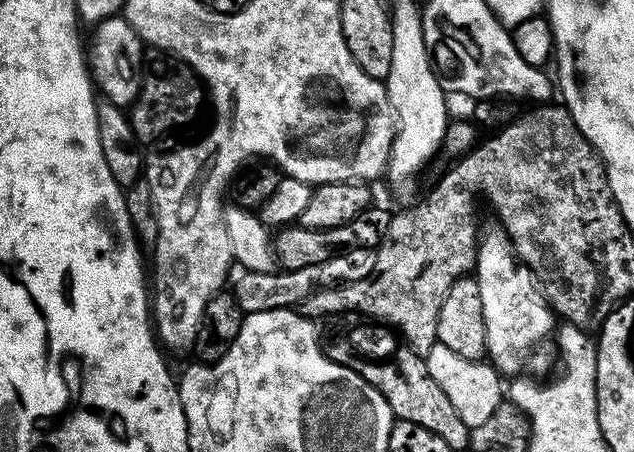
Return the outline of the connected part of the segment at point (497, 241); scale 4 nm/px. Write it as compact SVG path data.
M494 226L484 235L482 232L478 236L473 278L481 289L481 305L485 305L485 333L489 362L504 376L515 377L522 372L519 370L526 365L531 350L551 330L551 334L556 330L557 322L555 323L556 316L545 302L544 296L535 295L537 283L532 272L517 265L511 239L508 238L506 231L502 226Z

